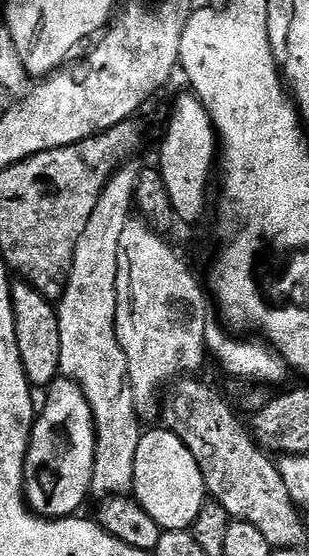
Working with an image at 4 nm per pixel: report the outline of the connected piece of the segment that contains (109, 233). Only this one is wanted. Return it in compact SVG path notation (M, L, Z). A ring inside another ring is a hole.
M134 161L127 162L125 165L115 171L112 178L108 181L108 185L104 189L104 193L100 197L100 201L96 201L96 209L92 213L92 217L88 217L88 225L84 229L84 233L80 237L80 241L76 245L76 253L72 261L72 269L66 291L62 294L60 302L57 304L58 324L60 325L60 375L63 380L72 382L77 385L84 393L84 397L88 401L88 405L94 414L94 428L98 434L96 441L96 457L94 458L94 472L92 473L92 481L90 482L91 492L95 496L101 497L126 497L133 492L134 489L134 470L136 469L136 449L140 449L140 441L144 434L144 427L141 427L140 416L136 405L134 404L134 394L132 393L132 385L130 384L130 374L128 373L128 361L124 357L124 349L120 345L120 341L116 337L116 273L118 272L118 258L120 257L120 237L124 234L124 225L130 223L132 218L132 208L136 203L136 192L140 182L140 167L134 164Z

